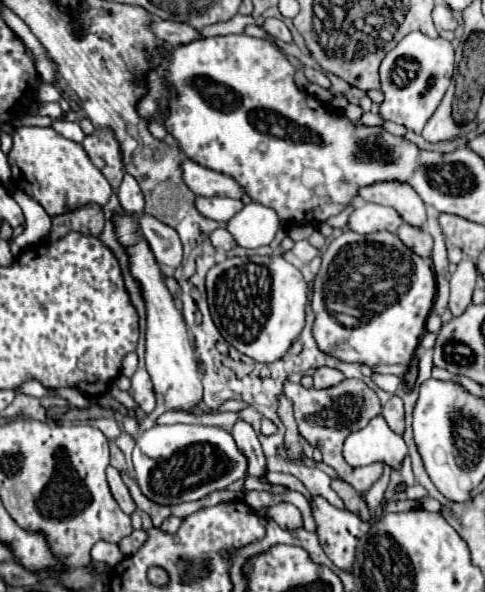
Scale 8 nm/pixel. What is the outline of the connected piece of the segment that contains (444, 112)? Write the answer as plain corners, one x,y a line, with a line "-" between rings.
453,85
447,89
441,105
437,107
437,111
433,113
433,117
429,119
429,123
425,125
425,129
421,131
421,137
429,143
439,143
439,141
451,141
459,135
465,133
465,127
457,127
453,123
451,117
451,101
453,101

